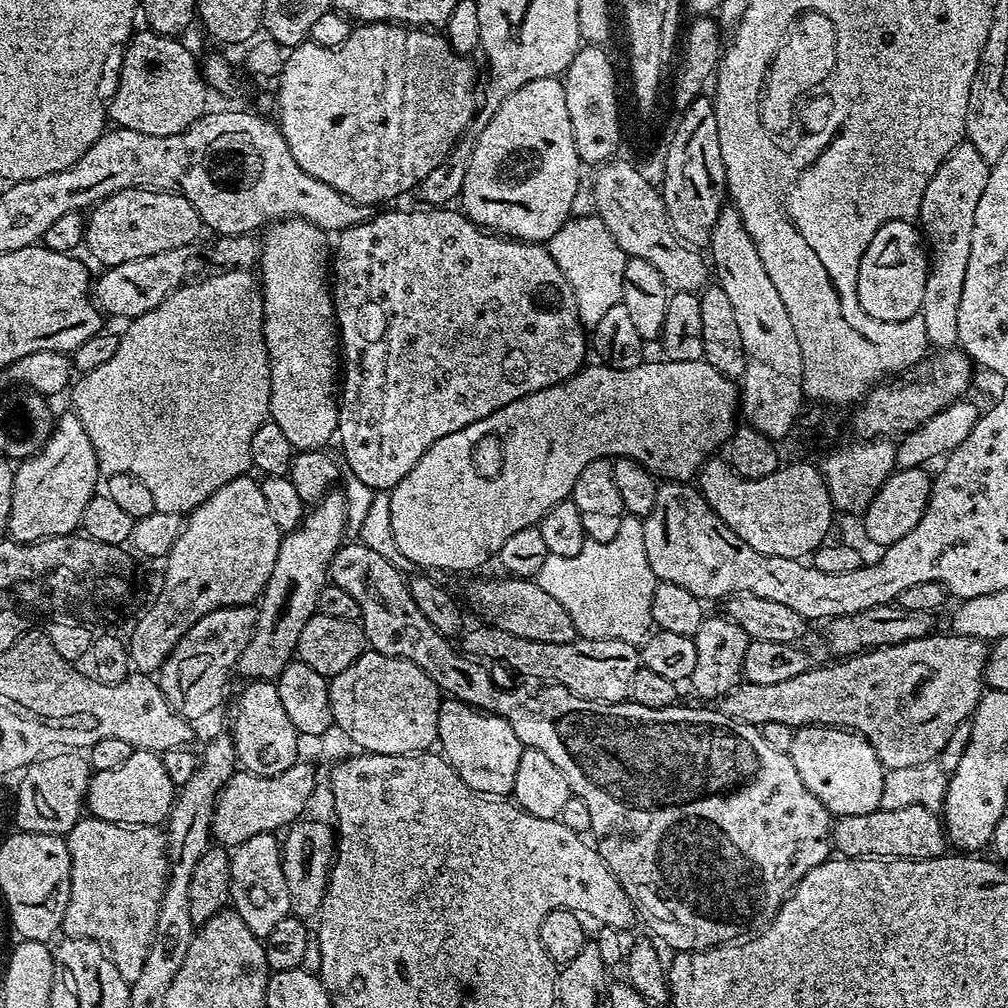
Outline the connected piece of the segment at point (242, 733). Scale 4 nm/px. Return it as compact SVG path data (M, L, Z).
M254 680L243 685L245 688L236 696L236 709L232 712L232 745L236 747L239 767L250 775L276 776L289 770L301 755L302 737L294 722L282 707L275 683L270 680Z

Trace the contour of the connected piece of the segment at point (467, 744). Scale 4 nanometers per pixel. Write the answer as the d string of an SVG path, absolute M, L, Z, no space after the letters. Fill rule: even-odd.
M448 698L440 705L436 739L444 759L456 771L458 778L470 786L470 790L480 792L483 796L512 796L514 777L518 775L518 758L522 758L525 747L518 734L510 730L510 722L491 712L471 708L461 700Z

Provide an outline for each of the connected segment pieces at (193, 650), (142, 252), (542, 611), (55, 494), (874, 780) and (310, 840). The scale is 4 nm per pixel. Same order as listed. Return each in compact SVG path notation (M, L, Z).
M239 604L237 608L214 610L190 626L158 673L162 694L177 716L196 722L199 716L214 711L223 702L228 671L239 665L240 655L246 650L246 642L250 642L255 625L256 608Z
M127 188L101 200L87 213L82 244L100 266L113 268L122 262L134 262L134 258L150 258L150 254L162 254L162 250L196 244L199 232L200 215L186 198L172 192Z
M503 578L504 580L480 580L468 592L468 600L476 607L485 625L506 630L506 634L518 634L518 638L530 638L534 642L570 642L577 639L574 622L565 607L539 588L532 578Z
M65 411L65 416L55 417L52 432L44 445L32 456L19 461L12 473L12 505L8 519L7 535L22 544L33 544L55 536L71 536L80 528L82 510L86 510L86 502L97 495L96 483L101 483L102 473L98 466L98 458L94 454L94 446L86 434L86 426L75 412Z
M809 724L807 728L795 729L794 746L790 746L788 755L806 790L810 790L833 817L870 814L880 807L886 769L878 754L874 754L874 746L858 733L846 728L829 728L827 724Z
M301 818L283 833L280 850L280 872L290 890L291 915L301 918L315 917L320 911L328 889L328 876L336 858L336 833L331 823Z

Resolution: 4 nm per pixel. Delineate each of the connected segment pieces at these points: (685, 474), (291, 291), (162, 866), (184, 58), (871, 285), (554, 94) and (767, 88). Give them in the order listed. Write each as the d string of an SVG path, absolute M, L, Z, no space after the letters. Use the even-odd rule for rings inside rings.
M657 358L653 364L645 362L634 366L634 370L614 370L609 364L599 362L585 363L584 367L579 368L570 378L549 388L538 390L534 394L526 394L522 398L502 406L502 410L498 410L462 430L454 430L454 434L446 434L446 438L438 438L438 442L434 442L434 446L427 448L422 454L422 458L418 458L414 470L410 470L410 474L406 474L406 478L402 478L402 482L398 482L398 486L394 486L390 490L390 521L398 550L420 570L441 568L444 572L472 572L475 568L482 567L491 556L493 559L499 553L502 542L506 542L506 538L510 538L510 534L515 534L517 530L526 530L539 525L540 520L554 506L558 506L558 502L569 499L574 490L574 482L578 482L578 474L582 474L582 469L595 460L625 456L646 466L646 470L650 470L652 475L661 481L691 481L703 468L704 463L715 453L712 451L716 447L717 451L721 446L727 444L728 437L734 431L734 425L737 423L735 420L738 420L738 388L737 385L735 388L732 384L735 383L718 370L714 370L714 366L710 366L705 359L678 362L677 360Z
M289 218L267 225L259 242L258 279L264 297L264 341L270 362L270 418L286 434L293 449L318 452L327 449L331 440L333 443L340 413L338 369L342 348L330 287L330 236L310 222Z
M82 818L66 834L70 850L70 902L62 932L68 938L82 938L100 944L114 962L118 974L128 985L142 974L142 962L148 953L152 935L158 922L158 906L162 902L168 881L168 846L166 836L159 827L137 828L106 822L95 818Z
M149 30L137 31L128 41L116 93L106 105L107 119L115 127L138 130L138 134L169 136L186 130L198 117L204 115L209 107L210 89L204 83L201 65L192 57L191 50L182 41L184 40L175 36L163 36Z
M911 220L886 222L870 238L866 254L858 266L858 302L870 318L882 322L902 322L920 315L922 293L926 290L929 253L921 229Z
M534 78L498 105L486 130L474 145L473 158L466 169L466 178L458 197L459 207L469 220L497 236L527 240L530 244L544 244L573 215L576 195L580 192L582 163L575 148L574 130L566 110L566 90L563 79Z
M801 12L785 32L784 41L778 46L772 65L767 68L764 87L760 89L760 104L756 109L764 129L773 134L786 131L792 124L792 111L798 108L801 97L809 90L819 88L830 74L830 70L834 69L836 69L834 22L830 22L830 18L826 18L826 14L821 12Z

